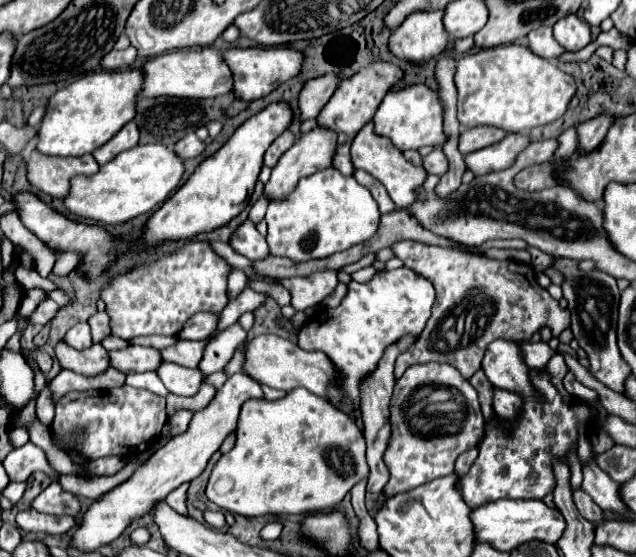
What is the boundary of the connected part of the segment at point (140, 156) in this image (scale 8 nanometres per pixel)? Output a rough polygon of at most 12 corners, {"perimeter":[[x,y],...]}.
{"perimeter":[[136,145],[72,177],[72,215],[120,225],[178,189],[182,161]]}

